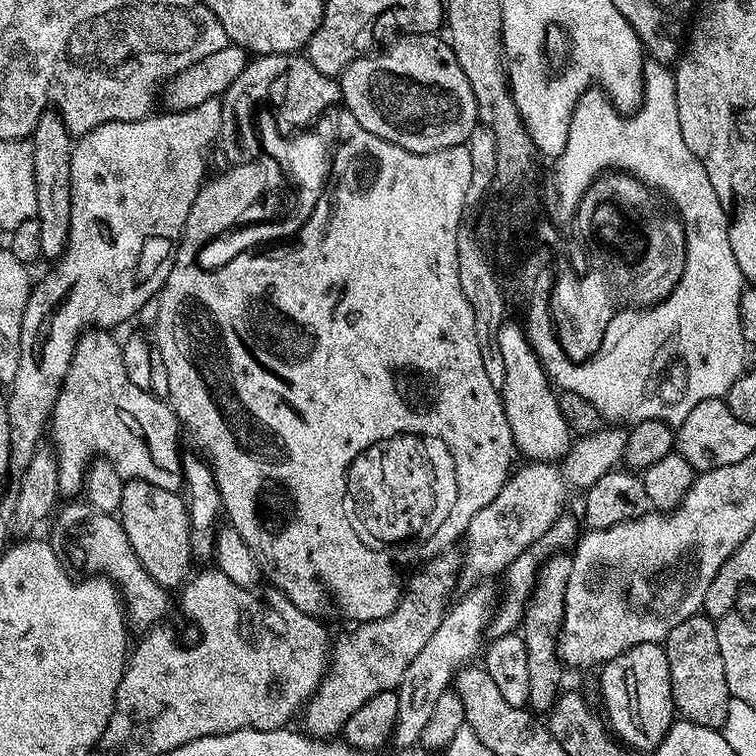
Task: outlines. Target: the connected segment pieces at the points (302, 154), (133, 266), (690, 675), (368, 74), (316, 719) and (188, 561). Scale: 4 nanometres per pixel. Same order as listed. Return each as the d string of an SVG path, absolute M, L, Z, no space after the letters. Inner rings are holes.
M264 112L256 120L256 128L260 131L260 144L263 155L274 158L285 177L296 187L297 208L289 214L285 220L277 219L275 222L261 222L233 228L231 232L224 232L221 236L215 236L210 242L206 242L196 253L196 262L201 268L221 268L230 262L230 258L238 258L242 250L246 250L249 244L267 245L269 242L280 242L285 238L291 238L300 231L300 227L310 218L318 198L324 192L324 185L328 183L330 169L332 167L333 153L328 152L328 144L316 132L304 130L301 136L287 136L279 119L268 112ZM277 223L277 224L276 224Z
M208 100L202 106L191 108L185 112L161 111L161 116L149 114L140 120L130 122L106 122L75 141L72 157L70 158L70 234L68 245L63 256L51 265L52 268L39 281L35 281L32 292L26 302L26 314L22 314L22 338L20 339L20 361L18 374L7 389L8 425L10 426L10 462L8 463L9 477L19 478L26 474L26 466L30 466L30 458L42 446L46 429L50 424L50 417L56 399L60 393L60 384L64 380L66 370L70 366L70 358L74 354L74 346L78 342L80 333L93 327L105 330L116 330L119 324L124 324L135 312L140 312L144 307L153 303L154 297L164 287L166 278L172 269L172 261L176 255L176 246L180 236L184 233L186 218L190 218L190 206L194 206L194 198L198 198L198 190L206 183L204 171L208 168L208 147L217 143L220 134L220 124L226 117L220 113L220 100Z
M697 614L678 622L674 630L662 642L666 662L670 666L672 700L681 717L698 726L723 729L726 722L729 694L726 686L726 670L722 666L722 650L718 650L716 620Z
M436 34L411 35L394 41L377 56L361 56L340 73L338 83L343 107L354 114L358 126L366 126L370 134L378 134L378 138L386 138L411 152L433 152L465 143L468 135L478 127L478 117L474 90L470 90L462 66L458 66L458 58L454 58L454 50L447 39Z
M404 602L404 608L396 608L386 616L377 620L365 620L357 623L353 632L348 632L340 641L333 643L330 648L330 663L323 680L316 687L316 693L311 696L302 709L303 731L309 736L319 736L321 738L336 738L343 733L346 722L362 702L374 698L374 694L379 692L391 692L399 689L402 678L406 674L406 666L422 654L422 646L430 642L434 630L442 622L443 616L420 616L420 612L412 612L408 604Z
M145 480L127 481L122 490L118 519L134 554L138 554L138 562L142 562L146 574L150 574L154 582L176 590L189 579L194 563L190 546L192 522L183 495L162 490L162 486L154 486Z

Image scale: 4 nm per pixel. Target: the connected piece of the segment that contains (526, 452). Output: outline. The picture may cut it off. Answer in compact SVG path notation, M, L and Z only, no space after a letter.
M506 322L498 330L498 350L502 350L502 362L506 366L506 378L500 387L500 400L506 410L506 422L510 422L510 434L517 453L520 452L528 462L556 462L568 455L574 443L574 433L569 428L566 418L562 418L557 389L554 387L540 356L528 341L528 333L512 322Z

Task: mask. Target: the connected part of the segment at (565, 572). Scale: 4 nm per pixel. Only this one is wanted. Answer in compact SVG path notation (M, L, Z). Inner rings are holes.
M568 552L553 553L545 559L537 572L535 586L528 596L521 620L520 633L526 642L526 654L529 659L528 704L538 714L551 711L563 687L561 684L565 669L559 656L559 637L565 614L566 582L570 578L572 566L572 555Z

